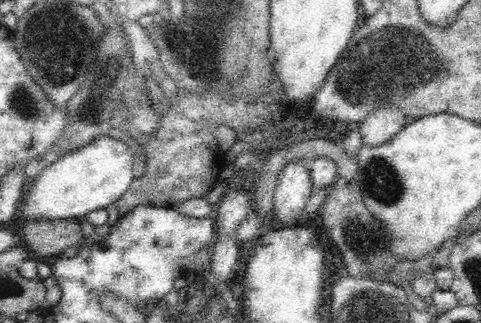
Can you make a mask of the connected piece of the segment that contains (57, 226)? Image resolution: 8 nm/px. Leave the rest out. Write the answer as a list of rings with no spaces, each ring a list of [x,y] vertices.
[[[34,220],[24,228],[24,242],[30,252],[41,257],[58,258],[68,248],[74,248],[84,237],[80,220]]]

